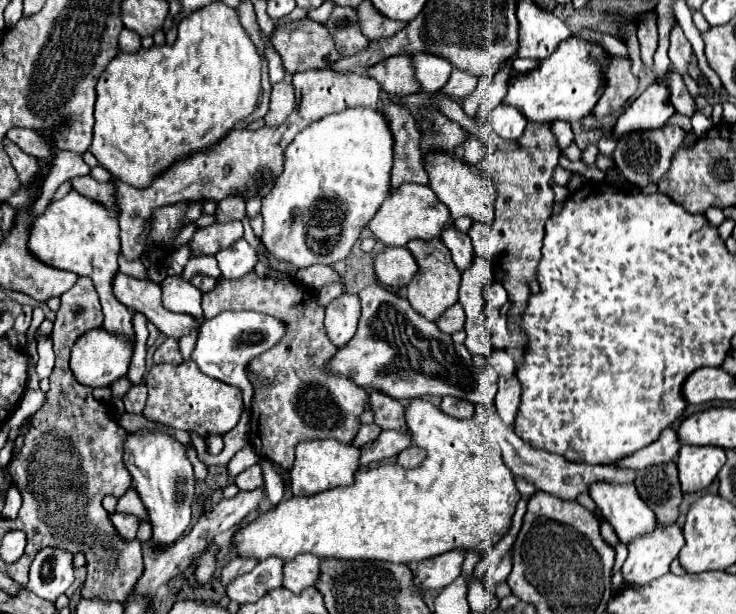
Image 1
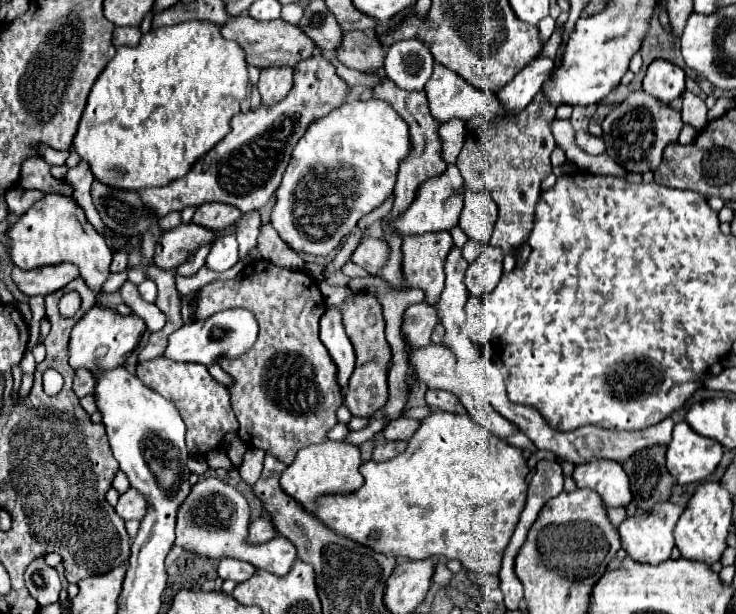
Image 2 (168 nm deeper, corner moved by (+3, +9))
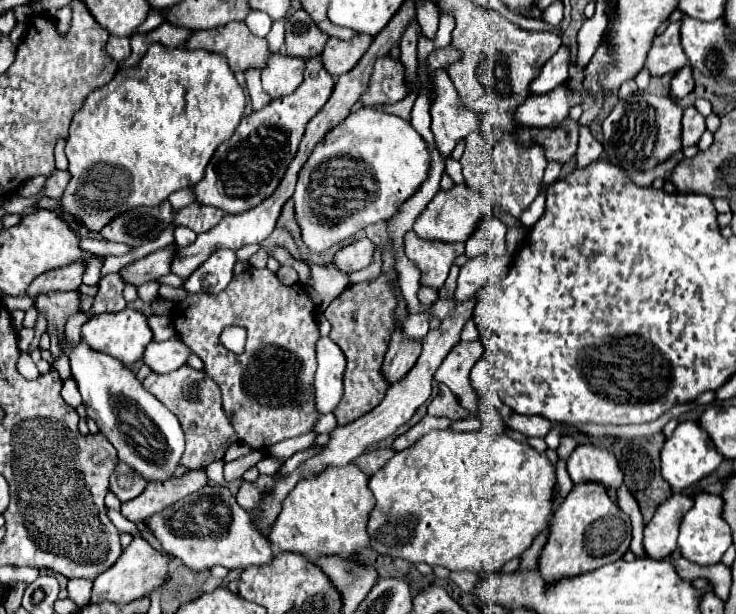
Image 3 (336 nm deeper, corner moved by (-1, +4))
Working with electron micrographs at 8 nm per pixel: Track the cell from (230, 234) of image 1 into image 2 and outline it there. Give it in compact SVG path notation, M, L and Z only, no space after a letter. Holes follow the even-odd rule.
M194 223L190 225L178 225L170 231L166 231L154 249L154 263L160 269L176 269L182 265L188 255L192 255L202 243L210 243L214 239L214 231L206 227L198 227Z

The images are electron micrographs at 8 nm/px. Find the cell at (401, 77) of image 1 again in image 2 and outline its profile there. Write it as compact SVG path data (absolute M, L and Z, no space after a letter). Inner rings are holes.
M350 31L350 33L342 35L336 57L348 69L380 71L382 59L386 57L386 53L384 53L380 41L372 33Z

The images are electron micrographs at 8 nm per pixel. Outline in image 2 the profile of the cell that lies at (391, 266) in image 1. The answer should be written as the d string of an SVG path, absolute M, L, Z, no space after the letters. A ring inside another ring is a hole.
M364 237L356 251L352 253L350 261L364 267L370 275L378 275L378 271L384 267L388 259L388 247L384 239L372 239L372 237Z

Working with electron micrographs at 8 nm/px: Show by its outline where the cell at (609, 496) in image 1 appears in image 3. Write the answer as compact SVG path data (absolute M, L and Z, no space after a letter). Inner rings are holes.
M590 444L578 446L572 452L568 460L568 474L574 484L598 482L614 490L618 490L624 484L616 456L606 448L598 448Z

